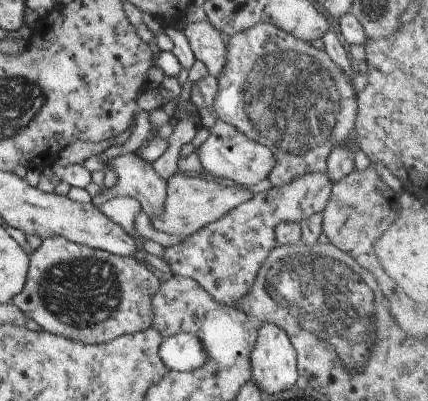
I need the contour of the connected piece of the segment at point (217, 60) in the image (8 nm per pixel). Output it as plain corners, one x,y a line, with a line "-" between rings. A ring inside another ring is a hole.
205,20
185,23
182,31
194,58
204,64
208,75
219,77
225,66
225,37

